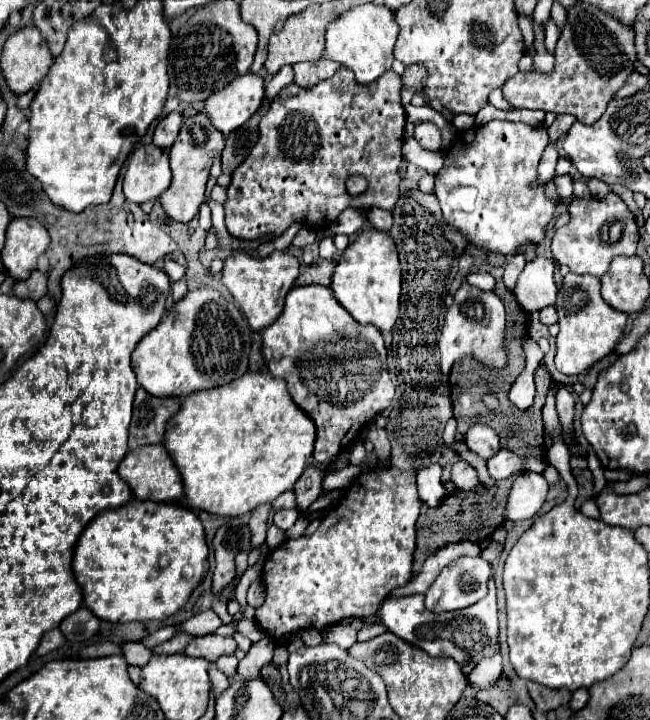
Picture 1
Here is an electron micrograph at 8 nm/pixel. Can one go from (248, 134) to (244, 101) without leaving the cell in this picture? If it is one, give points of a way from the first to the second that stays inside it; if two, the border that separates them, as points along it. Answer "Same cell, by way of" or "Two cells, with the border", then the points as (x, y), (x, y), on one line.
Two cells, with the border (226, 136), (242, 127), (258, 112), (265, 95)

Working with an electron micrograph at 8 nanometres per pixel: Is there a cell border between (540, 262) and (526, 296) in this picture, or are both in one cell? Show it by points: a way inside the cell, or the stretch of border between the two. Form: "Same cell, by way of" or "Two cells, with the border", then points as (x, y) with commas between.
Same cell, by way of (535, 279)

